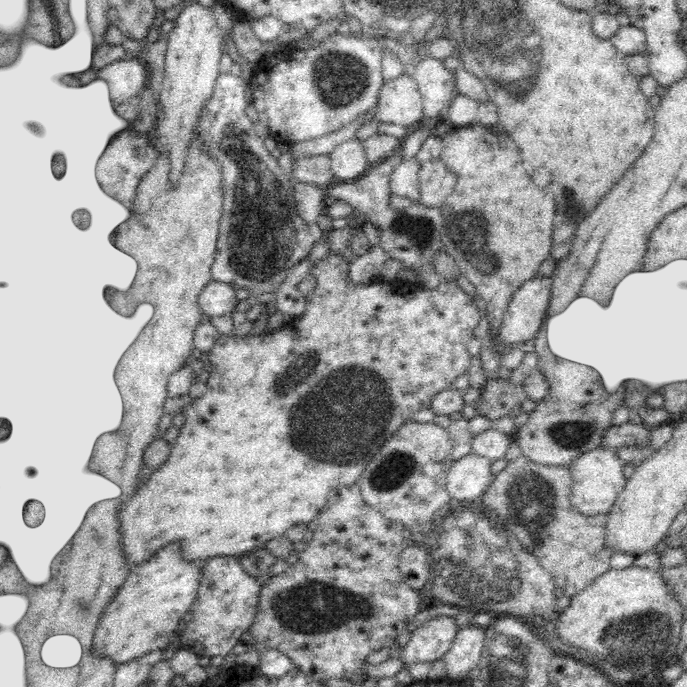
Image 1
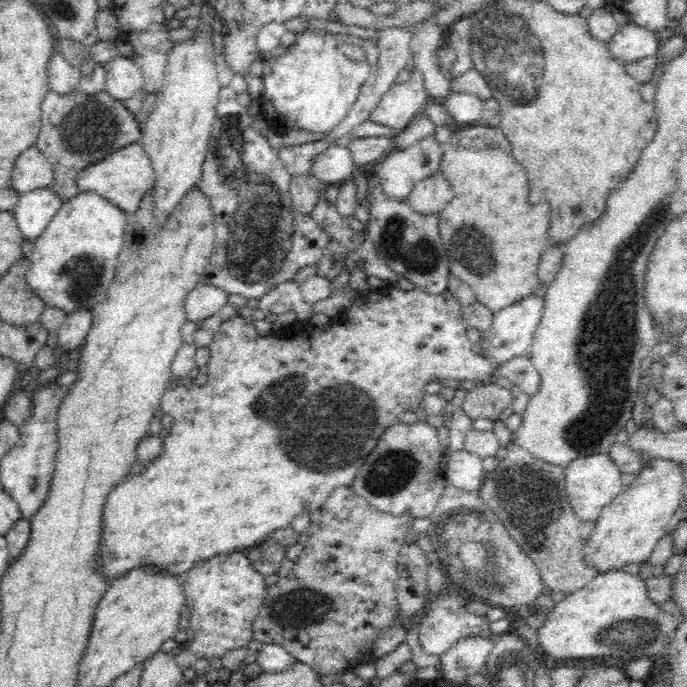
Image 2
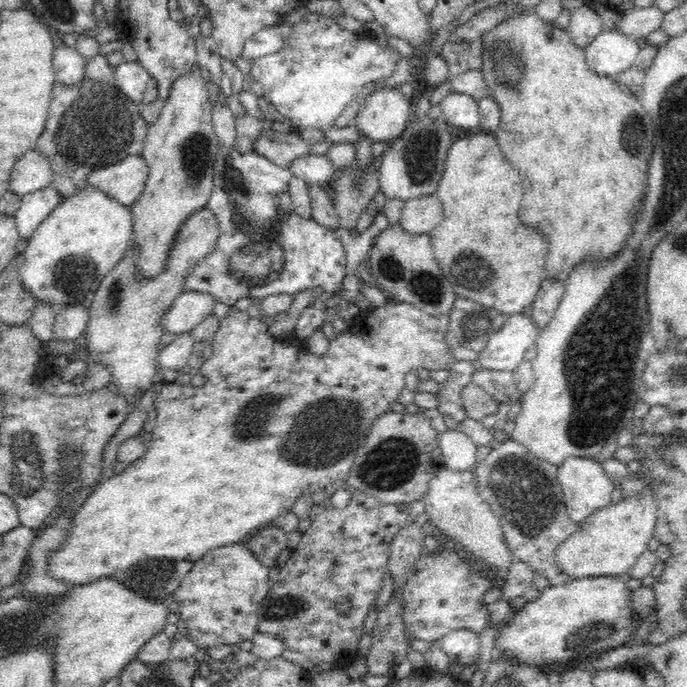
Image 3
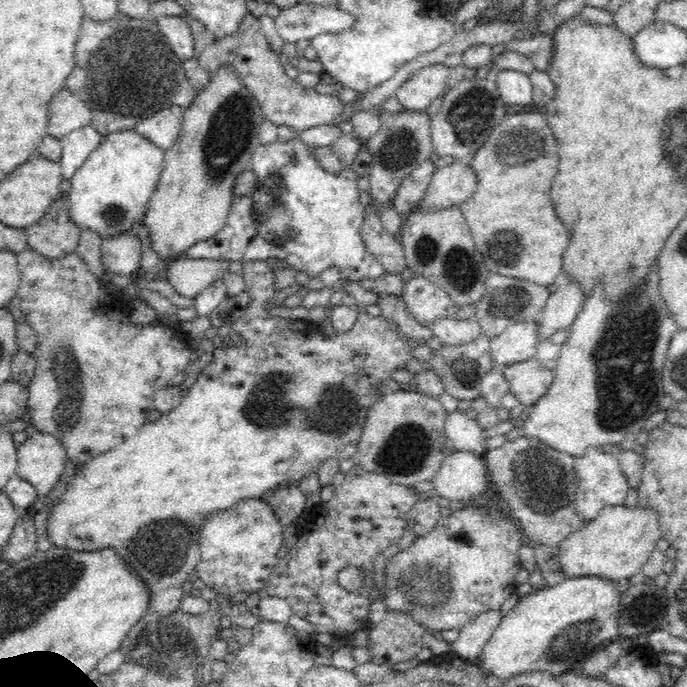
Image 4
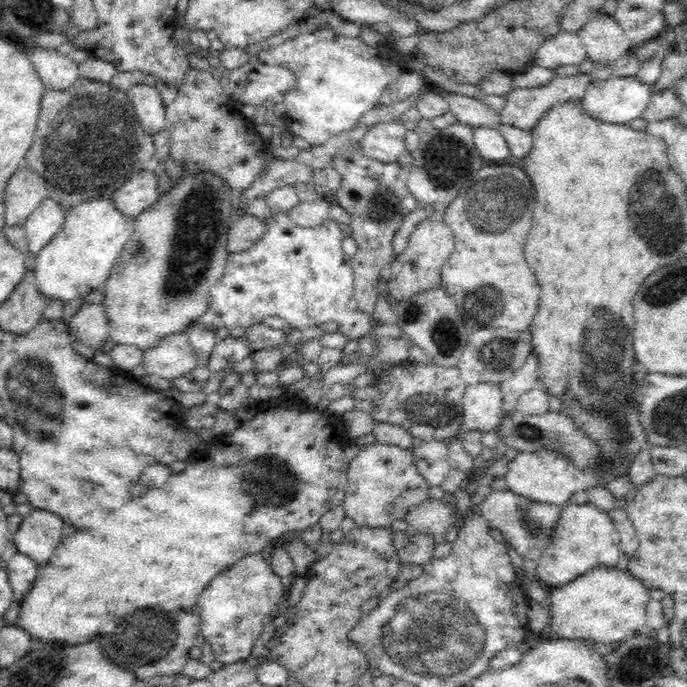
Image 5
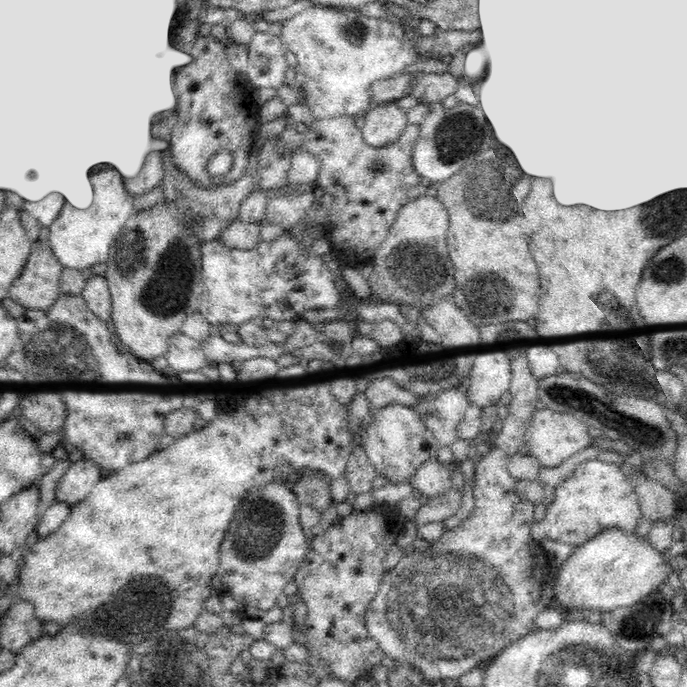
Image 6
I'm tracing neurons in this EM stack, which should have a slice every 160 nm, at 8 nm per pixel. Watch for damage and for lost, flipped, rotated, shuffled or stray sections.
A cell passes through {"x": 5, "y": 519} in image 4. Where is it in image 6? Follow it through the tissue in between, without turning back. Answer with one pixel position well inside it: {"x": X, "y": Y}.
{"x": 14, "y": 521}

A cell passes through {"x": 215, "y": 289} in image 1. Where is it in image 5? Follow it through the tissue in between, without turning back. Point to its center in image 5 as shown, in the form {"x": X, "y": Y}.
{"x": 173, "y": 358}

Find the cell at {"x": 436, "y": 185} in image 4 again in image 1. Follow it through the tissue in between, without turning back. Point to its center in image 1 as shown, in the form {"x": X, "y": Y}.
{"x": 437, "y": 181}

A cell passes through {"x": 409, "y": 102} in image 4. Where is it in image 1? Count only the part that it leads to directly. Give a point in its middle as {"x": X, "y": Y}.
{"x": 400, "y": 102}

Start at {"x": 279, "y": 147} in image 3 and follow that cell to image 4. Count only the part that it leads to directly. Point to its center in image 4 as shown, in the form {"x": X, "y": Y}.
{"x": 283, "y": 102}

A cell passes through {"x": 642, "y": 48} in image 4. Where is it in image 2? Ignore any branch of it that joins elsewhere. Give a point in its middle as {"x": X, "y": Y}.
{"x": 629, "y": 44}

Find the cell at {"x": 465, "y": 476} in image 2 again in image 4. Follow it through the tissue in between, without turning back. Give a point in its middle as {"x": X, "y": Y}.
{"x": 465, "y": 434}

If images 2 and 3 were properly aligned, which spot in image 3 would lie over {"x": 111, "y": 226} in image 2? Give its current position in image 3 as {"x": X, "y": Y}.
{"x": 107, "y": 231}

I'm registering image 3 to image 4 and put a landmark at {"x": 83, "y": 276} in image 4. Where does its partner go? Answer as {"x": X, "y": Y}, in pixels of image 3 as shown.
{"x": 39, "y": 332}

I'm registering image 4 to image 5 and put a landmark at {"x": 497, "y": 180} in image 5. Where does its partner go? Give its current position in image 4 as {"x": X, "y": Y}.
{"x": 525, "y": 128}

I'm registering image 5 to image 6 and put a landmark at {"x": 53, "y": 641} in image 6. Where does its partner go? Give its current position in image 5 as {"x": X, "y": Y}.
{"x": 42, "y": 683}

